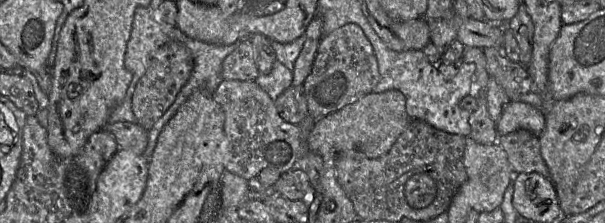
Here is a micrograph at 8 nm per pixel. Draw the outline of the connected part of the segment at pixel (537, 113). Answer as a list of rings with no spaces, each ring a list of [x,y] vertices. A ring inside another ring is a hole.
[[[510,101],[495,124],[499,136],[525,129],[540,137],[546,122],[544,114],[539,109],[528,103]]]

